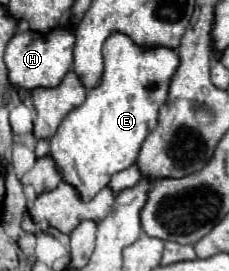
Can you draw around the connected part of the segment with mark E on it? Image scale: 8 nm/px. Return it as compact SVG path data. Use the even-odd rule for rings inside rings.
M113 34L103 44L103 60L105 70L101 84L89 90L85 102L71 110L55 136L51 138L51 156L57 160L57 168L61 168L61 180L73 184L77 192L81 192L81 200L91 200L101 188L105 188L113 174L127 170L137 160L137 150L141 148L145 136L157 126L157 114L161 104L167 98L169 80L179 64L175 50L169 48L139 48L125 34Z

